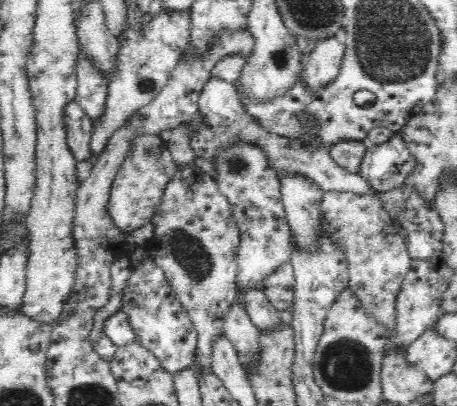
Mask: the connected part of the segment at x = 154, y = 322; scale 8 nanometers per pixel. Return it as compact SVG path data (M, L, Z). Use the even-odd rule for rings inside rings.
M148 255L139 265L131 265L119 310L127 314L127 322L137 340L157 357L165 371L175 373L191 366L198 343L198 331L188 311L176 297L172 283L162 268L153 262L153 257Z

